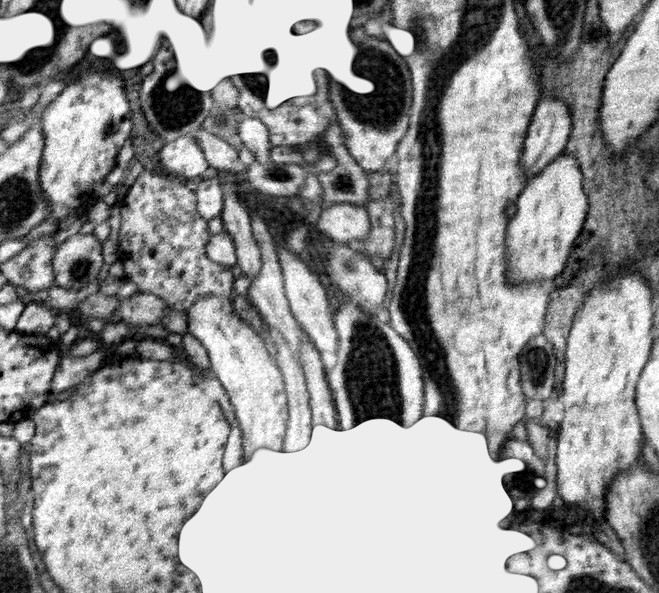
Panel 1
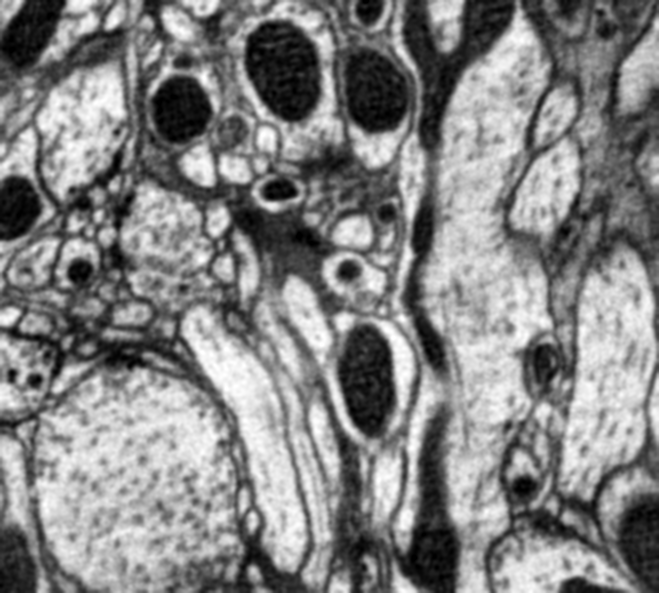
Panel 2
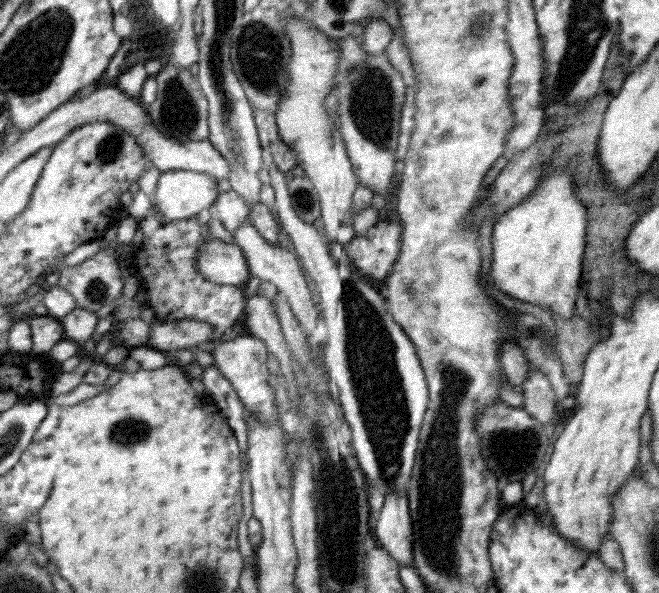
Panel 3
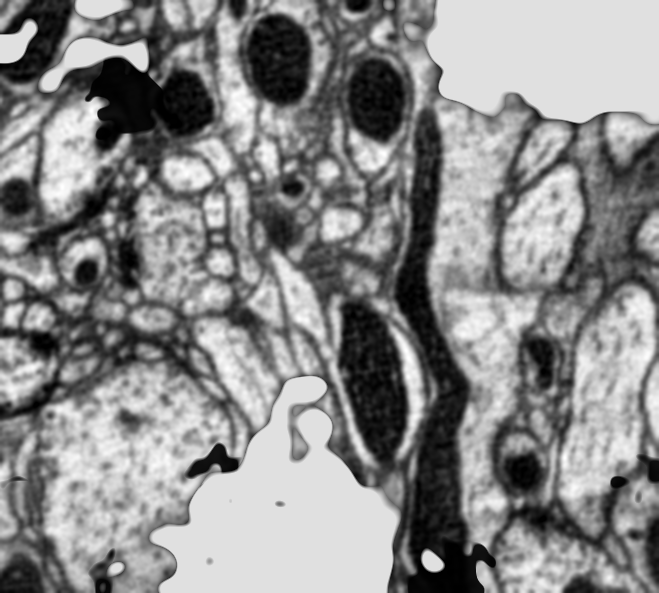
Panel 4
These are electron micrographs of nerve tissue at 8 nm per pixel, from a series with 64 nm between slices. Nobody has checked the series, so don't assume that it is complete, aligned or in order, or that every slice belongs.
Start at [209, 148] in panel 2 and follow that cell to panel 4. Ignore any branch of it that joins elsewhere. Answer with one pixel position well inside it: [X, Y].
[186, 175]

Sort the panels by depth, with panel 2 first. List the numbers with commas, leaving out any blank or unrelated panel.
2, 1, 4, 3

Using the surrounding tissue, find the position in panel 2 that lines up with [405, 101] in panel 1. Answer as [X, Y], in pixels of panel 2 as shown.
[408, 109]

